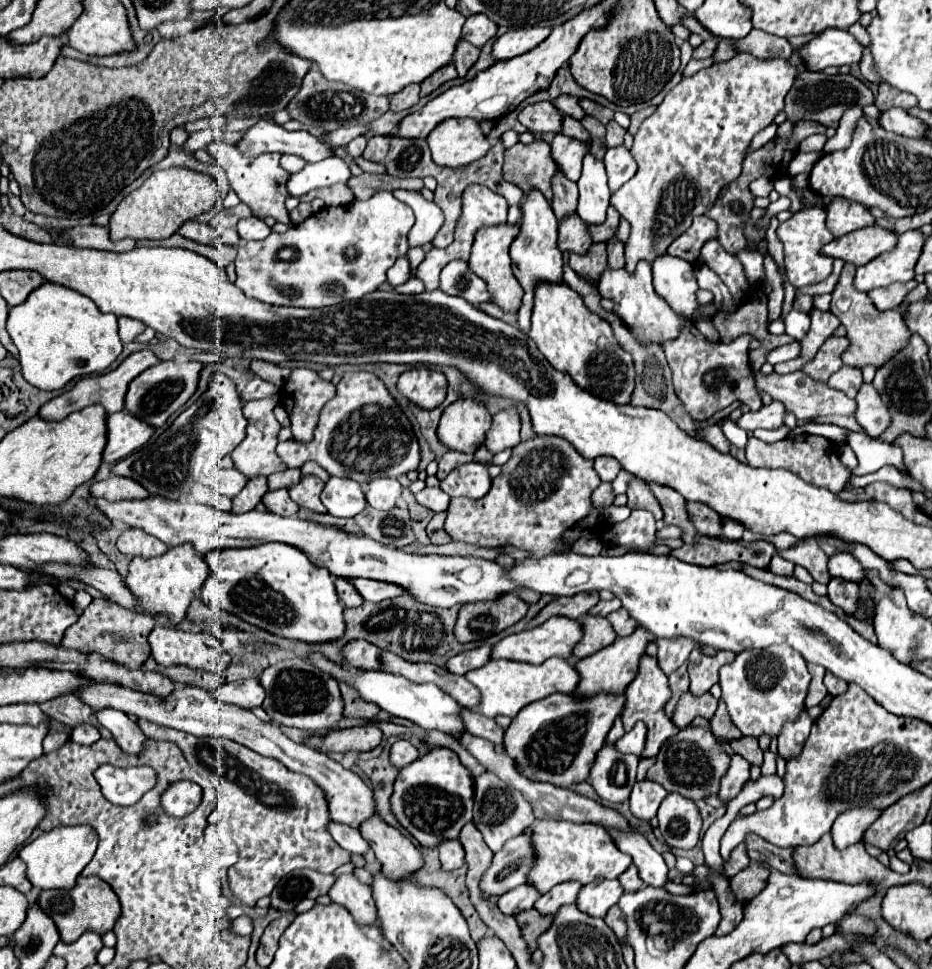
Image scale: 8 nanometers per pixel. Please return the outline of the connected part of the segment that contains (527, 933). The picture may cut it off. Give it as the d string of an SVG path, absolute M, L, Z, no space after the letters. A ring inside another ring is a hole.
M530 909L530 911L518 913L516 921L522 929L522 937L528 941L530 951L534 951L536 949L536 937L540 937L540 933L544 933L544 929L548 929L548 925L552 925L552 915L542 917L538 911Z

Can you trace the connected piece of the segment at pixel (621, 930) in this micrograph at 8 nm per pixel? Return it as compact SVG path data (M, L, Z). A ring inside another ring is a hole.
M614 905L614 907L608 911L608 915L604 917L604 921L606 921L606 925L616 933L616 937L618 937L618 939L622 939L622 937L626 935L626 921L624 921L624 913L620 913L620 907L618 907L618 905Z

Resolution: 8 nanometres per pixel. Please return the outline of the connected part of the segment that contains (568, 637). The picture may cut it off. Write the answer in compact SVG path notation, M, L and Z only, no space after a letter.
M552 617L548 619L544 625L534 627L534 629L526 629L520 633L512 633L508 637L504 637L500 643L496 643L492 647L492 655L490 659L510 659L510 661L524 661L524 663L534 663L540 665L550 657L570 657L572 647L582 639L582 625L574 619L566 619L566 617Z

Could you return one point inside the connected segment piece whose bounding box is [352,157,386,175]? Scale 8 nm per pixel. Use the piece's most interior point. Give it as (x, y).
(367, 166)

